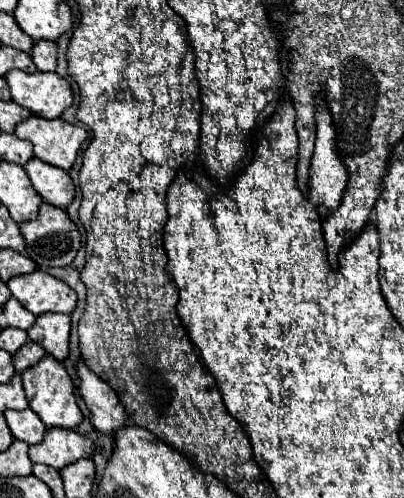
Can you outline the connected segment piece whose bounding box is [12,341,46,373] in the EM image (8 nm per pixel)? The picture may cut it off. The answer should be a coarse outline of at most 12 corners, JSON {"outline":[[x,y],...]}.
{"outline":[[28,341],[14,359],[14,369],[24,369],[38,363],[46,353],[40,345]]}

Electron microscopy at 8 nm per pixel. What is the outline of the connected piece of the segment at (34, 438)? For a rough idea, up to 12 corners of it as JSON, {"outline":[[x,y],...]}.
{"outline":[[32,409],[4,411],[14,439],[34,445],[46,425]]}

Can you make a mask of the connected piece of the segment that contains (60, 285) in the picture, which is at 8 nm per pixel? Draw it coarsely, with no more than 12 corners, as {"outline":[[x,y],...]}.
{"outline":[[44,271],[12,277],[8,289],[34,315],[70,315],[76,293]]}

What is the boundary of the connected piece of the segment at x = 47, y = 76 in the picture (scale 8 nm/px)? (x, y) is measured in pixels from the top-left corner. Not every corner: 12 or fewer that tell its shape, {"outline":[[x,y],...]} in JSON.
{"outline":[[8,71],[12,101],[56,119],[72,105],[58,73]]}

